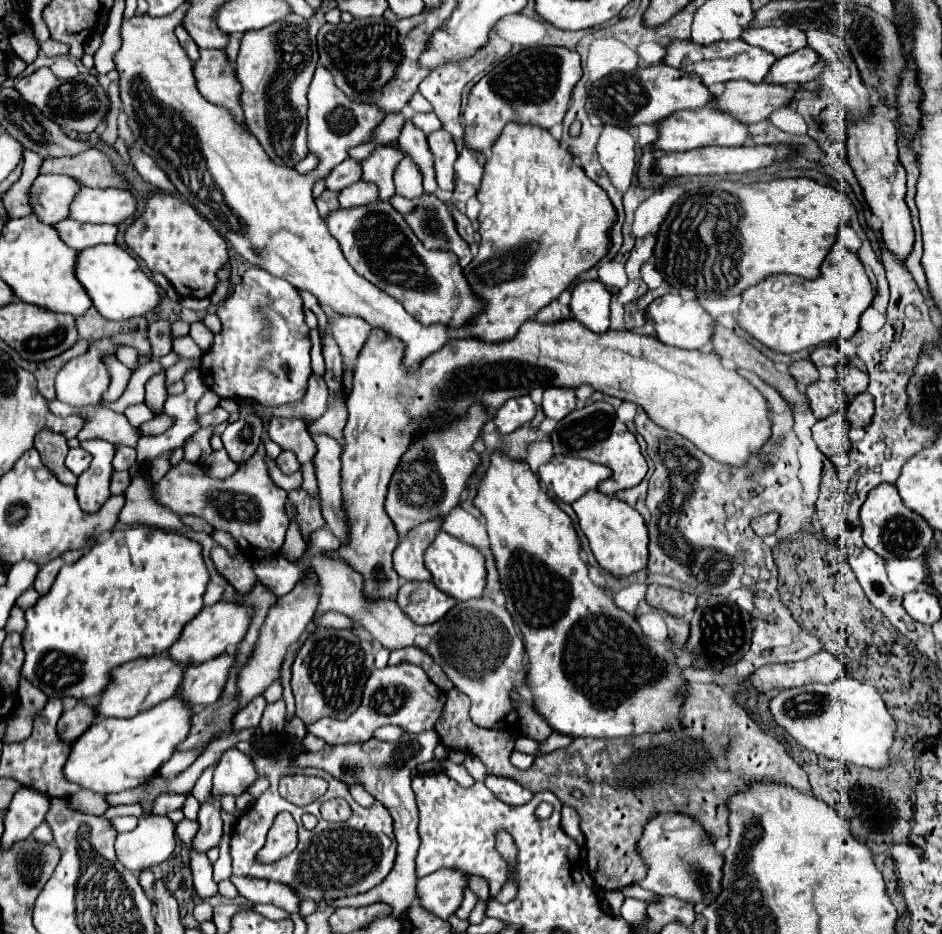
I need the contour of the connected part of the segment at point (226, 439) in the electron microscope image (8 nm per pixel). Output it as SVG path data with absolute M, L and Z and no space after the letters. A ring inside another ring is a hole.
M246 415L232 421L222 433L222 443L224 449L228 451L228 457L234 463L248 461L260 443L260 433L262 433L262 421L256 415Z

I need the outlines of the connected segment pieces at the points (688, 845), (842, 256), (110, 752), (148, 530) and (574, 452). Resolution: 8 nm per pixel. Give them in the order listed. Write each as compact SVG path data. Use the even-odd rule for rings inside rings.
M658 813L650 817L636 847L648 867L646 879L638 883L640 887L658 895L692 901L692 905L702 903L702 907L710 905L720 895L724 855L716 851L712 837L708 837L706 829L694 817L682 813Z
M836 241L820 267L821 277L808 281L796 275L768 275L742 295L738 325L750 337L778 353L798 353L802 349L850 339L860 315L872 303L870 279L860 259L842 241Z
M166 699L162 703L158 703L152 709L146 709L142 713L138 713L136 717L130 719L96 719L86 733L82 733L70 749L68 761L64 763L64 777L84 789L90 789L94 793L100 795L108 795L108 793L118 793L130 787L136 787L152 777L158 775L162 763L166 763L170 759L170 755L174 753L176 745L182 743L188 735L188 727L190 727L190 715L192 711L178 699Z
M132 527L132 529L124 529L124 531L112 531L110 537L106 537L104 541L98 541L92 549L88 549L80 561L76 561L72 565L64 565L60 569L50 593L42 595L34 607L26 609L26 629L22 633L26 659L22 665L22 677L28 683L32 683L34 687L38 687L40 691L44 691L48 697L68 697L70 695L76 699L94 699L108 685L108 673L114 667L134 661L134 659L140 659L140 657L162 655L180 637L182 627L190 619L194 619L202 609L202 595L204 595L206 583L208 583L208 569L206 569L200 553L202 553L202 547L198 543L190 541L188 537L182 537L178 533L164 531L158 527Z
M608 403L586 405L582 409L576 409L562 421L558 421L558 425L552 433L552 445L554 445L556 455L588 459L588 461L594 461L594 463L600 463L600 465L612 469L612 477L604 479L598 485L598 489L606 495L616 495L622 489L636 487L648 471L636 437L616 417L616 409Z

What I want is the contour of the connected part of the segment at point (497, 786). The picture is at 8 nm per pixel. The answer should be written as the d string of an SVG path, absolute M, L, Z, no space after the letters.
M488 775L484 783L500 801L504 801L508 805L524 805L524 803L528 803L532 799L532 791L524 789L522 785L518 785L512 779Z

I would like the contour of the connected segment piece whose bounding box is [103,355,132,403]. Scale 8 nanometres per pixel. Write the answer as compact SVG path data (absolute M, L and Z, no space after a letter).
M114 355L104 357L103 362L108 370L112 371L112 383L108 387L108 393L104 395L104 401L112 403L112 401L120 399L120 395L126 391L130 377L132 377L132 371L126 365L122 365Z

